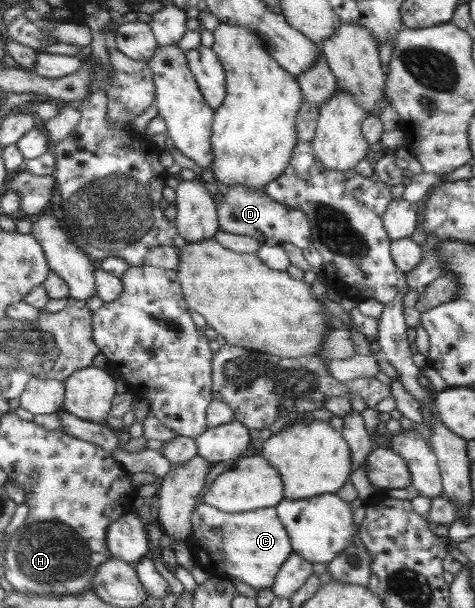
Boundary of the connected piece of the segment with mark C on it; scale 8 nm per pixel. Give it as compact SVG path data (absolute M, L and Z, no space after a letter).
M203 501L196 508L192 519L194 533L189 545L197 563L212 576L226 578L234 583L246 583L256 591L271 589L279 569L294 553L290 536L274 508L260 508L252 513L228 513Z

